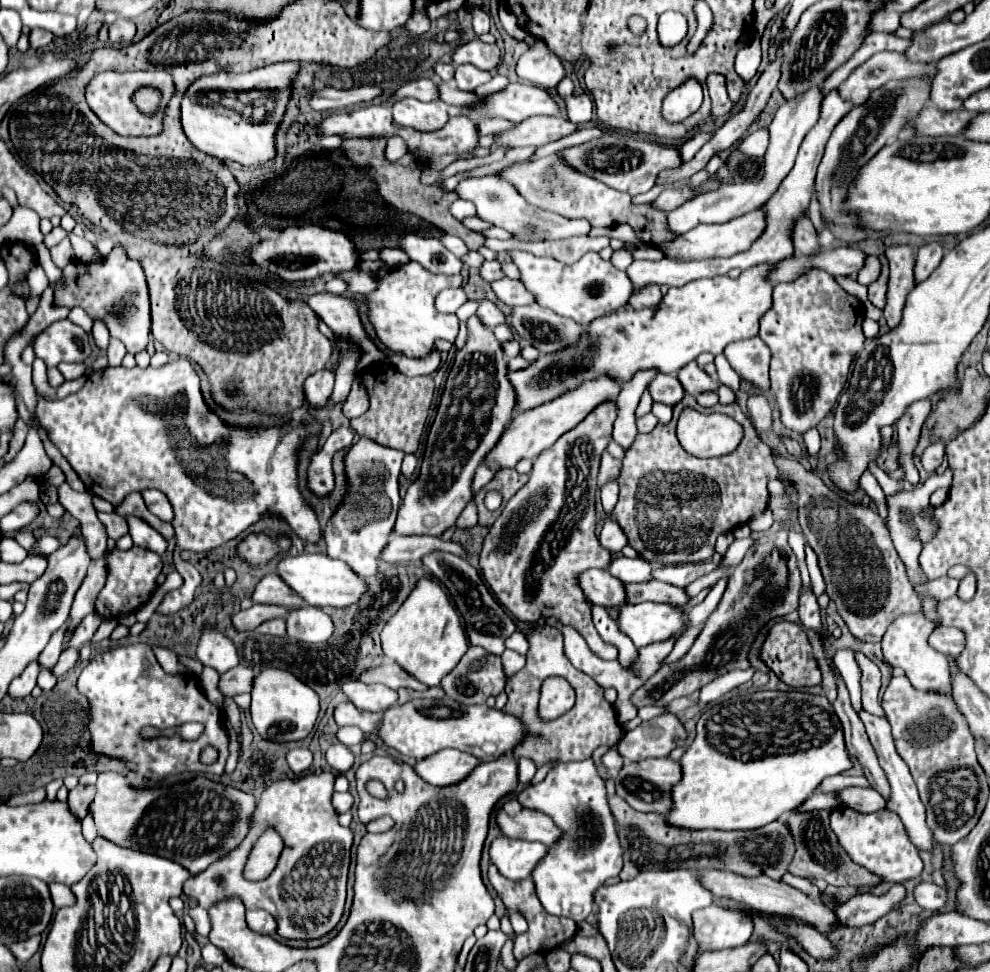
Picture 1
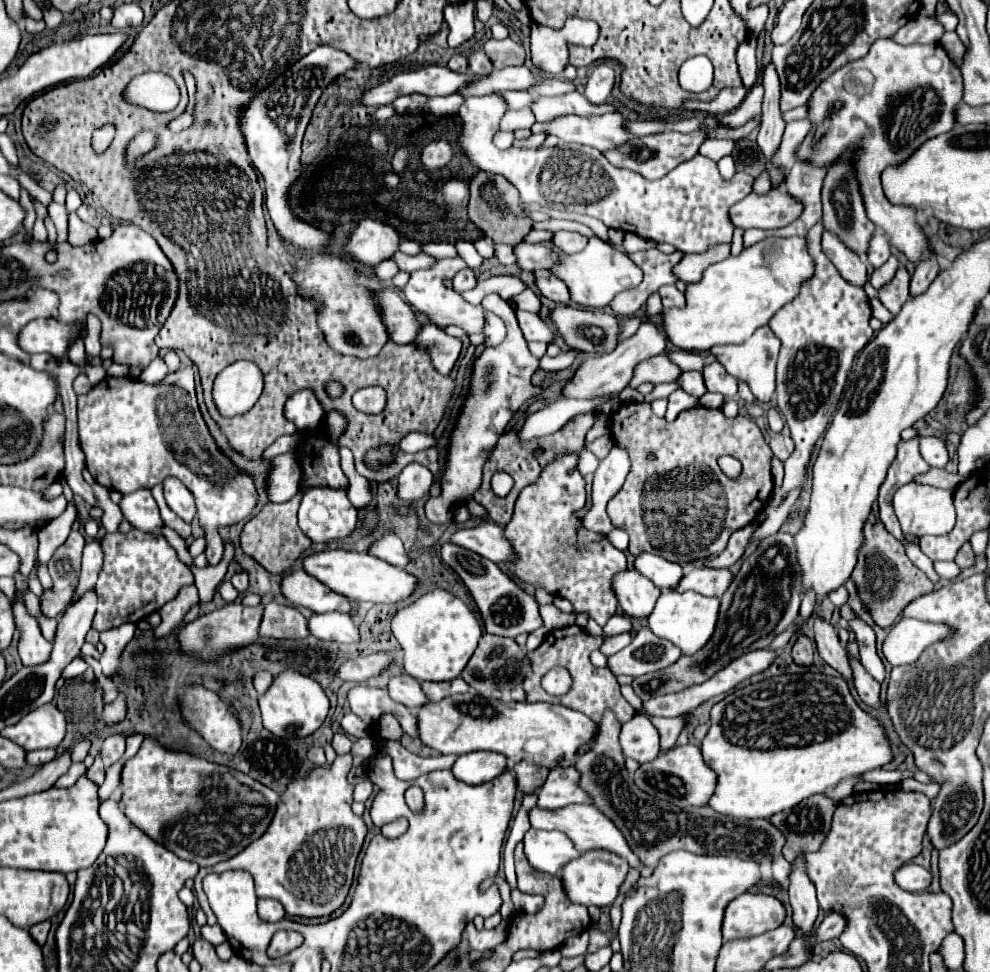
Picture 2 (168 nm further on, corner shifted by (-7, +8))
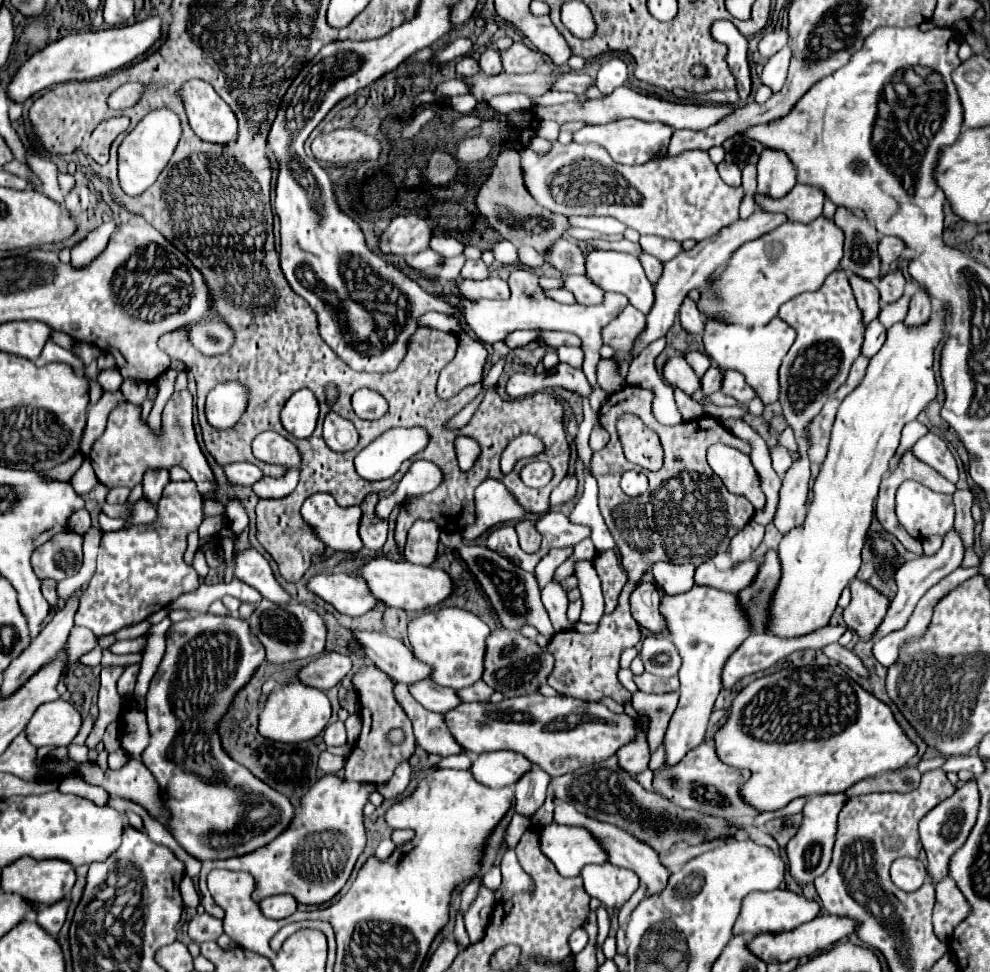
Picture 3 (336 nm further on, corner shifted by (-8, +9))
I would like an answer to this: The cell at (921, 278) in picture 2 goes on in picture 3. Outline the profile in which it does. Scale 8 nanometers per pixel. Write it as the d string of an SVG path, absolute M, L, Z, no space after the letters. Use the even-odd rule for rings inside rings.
M916 287L916 293L910 299L906 323L908 325L920 325L920 323L928 321L930 315L932 315L932 299L928 297L928 293L924 293L924 289Z

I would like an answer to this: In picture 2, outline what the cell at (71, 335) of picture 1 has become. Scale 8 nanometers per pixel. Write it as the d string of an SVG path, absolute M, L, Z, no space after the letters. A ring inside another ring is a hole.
M35 318L31 320L27 326L23 326L19 330L19 348L27 354L37 354L37 352L49 352L49 354L55 354L57 358L61 358L63 354L67 354L69 350L69 344L73 340L79 338L79 326L63 326L61 322L57 322L55 318Z

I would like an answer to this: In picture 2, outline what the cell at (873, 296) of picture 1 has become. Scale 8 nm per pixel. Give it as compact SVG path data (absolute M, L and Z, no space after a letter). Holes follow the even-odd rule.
M899 266L895 278L879 290L879 300L889 308L889 312L897 316L907 298L909 298L909 272L903 266Z

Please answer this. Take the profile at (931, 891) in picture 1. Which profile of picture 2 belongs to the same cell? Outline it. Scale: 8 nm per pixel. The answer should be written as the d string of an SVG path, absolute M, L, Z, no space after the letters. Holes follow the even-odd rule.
M907 862L899 870L895 870L895 882L899 888L903 888L907 892L923 892L929 888L931 874L923 866Z

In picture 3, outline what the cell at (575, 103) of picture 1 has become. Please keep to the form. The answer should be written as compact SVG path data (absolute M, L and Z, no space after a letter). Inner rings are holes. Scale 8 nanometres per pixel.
M614 57L600 67L598 77L596 77L596 87L600 89L602 95L610 95L616 87L622 87L626 83L626 79L628 79L626 63Z

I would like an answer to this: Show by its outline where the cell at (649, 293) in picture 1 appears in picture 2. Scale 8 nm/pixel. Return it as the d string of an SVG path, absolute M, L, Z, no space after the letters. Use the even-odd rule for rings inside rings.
M675 284L669 286L661 286L659 290L661 298L663 298L663 308L683 308L685 306L685 294L681 290L677 290Z

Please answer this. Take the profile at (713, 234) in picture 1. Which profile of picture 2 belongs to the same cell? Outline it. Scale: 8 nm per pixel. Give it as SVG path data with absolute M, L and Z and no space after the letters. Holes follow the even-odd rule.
M785 190L767 194L749 194L743 202L731 206L731 220L741 228L783 228L795 222L803 212L803 204Z

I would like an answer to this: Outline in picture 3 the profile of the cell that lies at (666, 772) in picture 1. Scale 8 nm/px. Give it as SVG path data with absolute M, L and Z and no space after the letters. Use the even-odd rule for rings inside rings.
M722 717L715 726L709 726L704 743L698 745L696 749L692 749L692 753L688 753L688 757L684 757L684 761L680 761L680 765L662 765L654 773L652 787L658 795L664 795L678 807L696 809L704 815L716 815L716 817L738 821L744 817L756 817L758 811L754 807L746 805L738 795L740 785L750 777L750 773L722 763L714 751L714 734L726 722L726 719L726 717Z

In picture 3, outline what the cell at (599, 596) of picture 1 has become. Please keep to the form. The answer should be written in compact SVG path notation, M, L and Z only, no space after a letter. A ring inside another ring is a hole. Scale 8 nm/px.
M642 581L630 595L632 617L638 621L640 627L648 629L650 633L666 631L666 623L658 611L658 605L660 605L660 593L654 583Z

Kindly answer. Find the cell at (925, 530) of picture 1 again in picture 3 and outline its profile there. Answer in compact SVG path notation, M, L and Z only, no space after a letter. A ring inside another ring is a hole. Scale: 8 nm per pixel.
M904 481L896 491L896 515L914 539L946 535L954 527L952 495L934 493L918 481Z

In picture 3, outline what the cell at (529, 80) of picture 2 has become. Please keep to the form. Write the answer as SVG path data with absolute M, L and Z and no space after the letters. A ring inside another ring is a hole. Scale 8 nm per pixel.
M560 71L560 81L556 81L556 85L552 85L552 91L572 91L576 95L582 95L586 91L588 85L592 85L594 79L578 73L578 71Z

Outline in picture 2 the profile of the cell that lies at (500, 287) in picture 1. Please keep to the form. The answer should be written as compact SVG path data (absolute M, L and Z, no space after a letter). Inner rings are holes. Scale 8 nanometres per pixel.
M537 278L537 288L545 298L551 298L555 302L571 304L571 294L567 284L561 278Z

